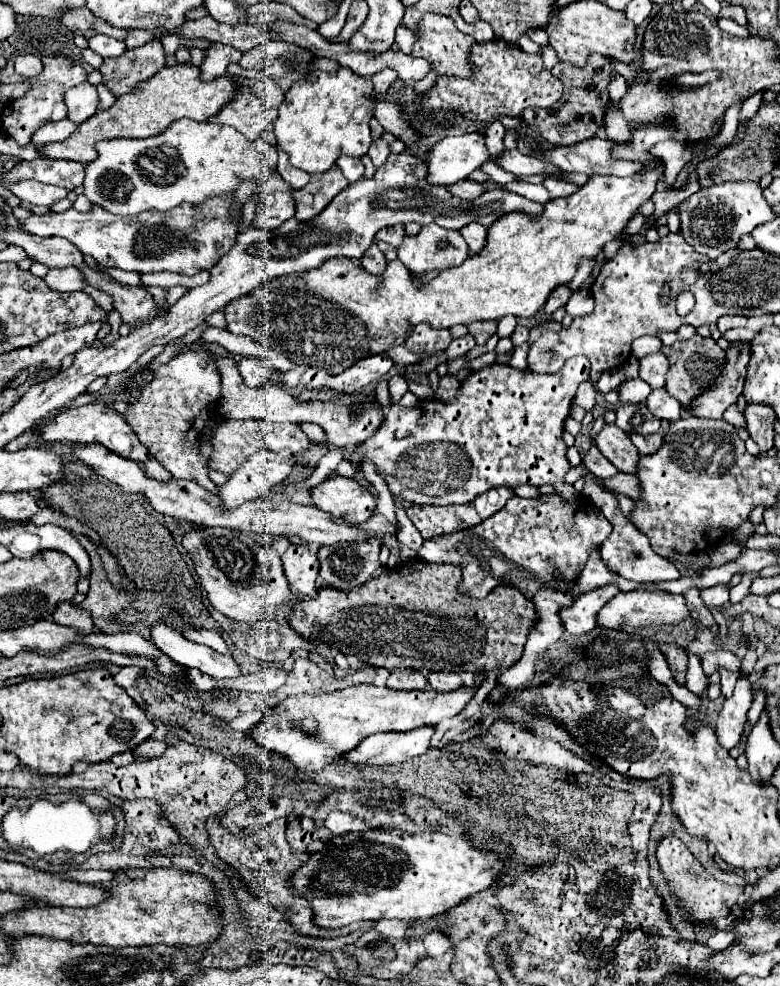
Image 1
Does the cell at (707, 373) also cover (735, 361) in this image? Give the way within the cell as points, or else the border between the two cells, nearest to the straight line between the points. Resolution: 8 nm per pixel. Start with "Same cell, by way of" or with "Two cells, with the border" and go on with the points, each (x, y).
Two cells, with the border (687, 412), (694, 398), (702, 395), (722, 375), (724, 358), (726, 357), (725, 351)

